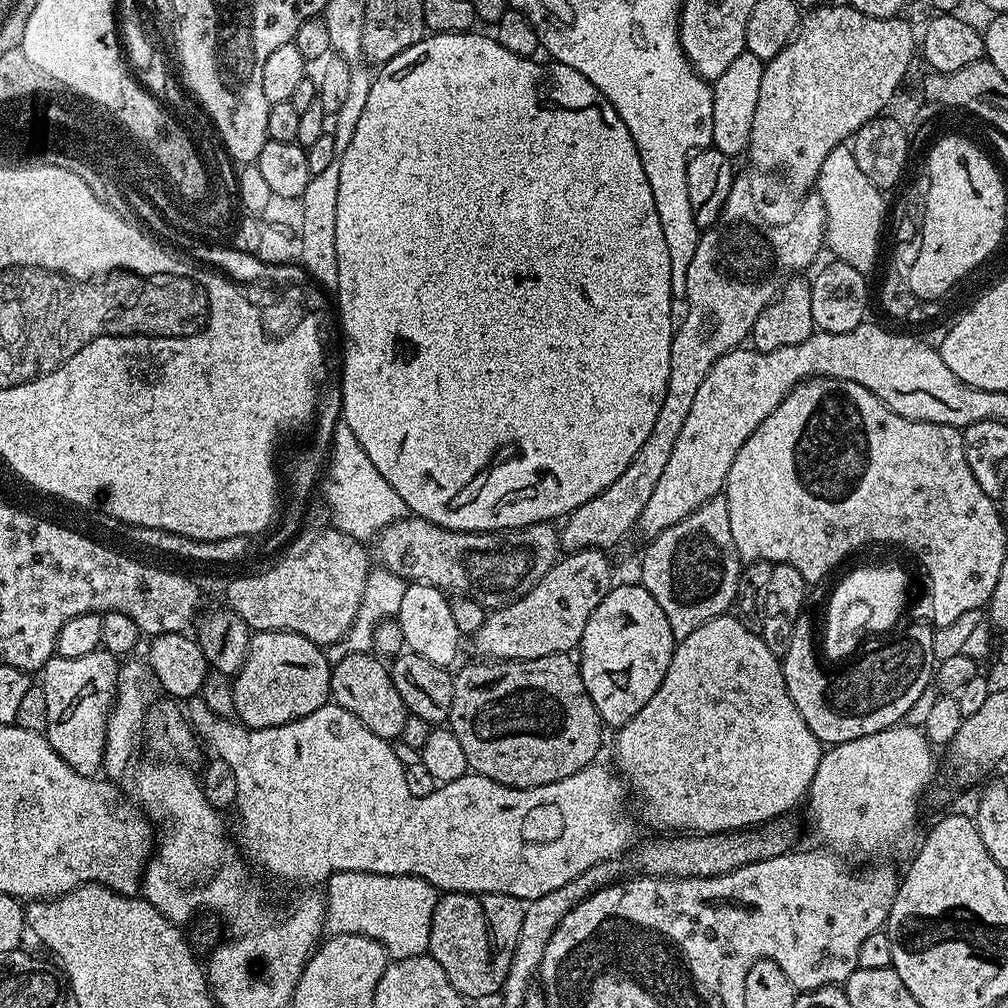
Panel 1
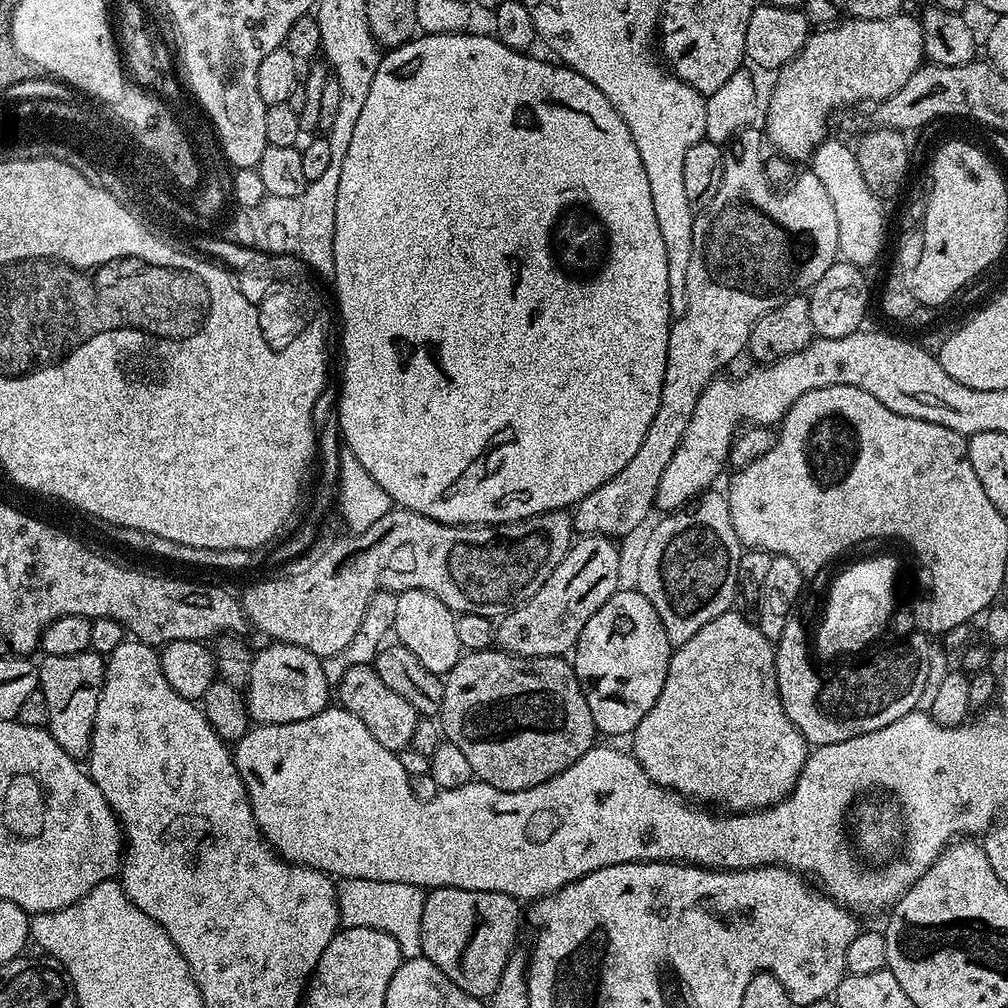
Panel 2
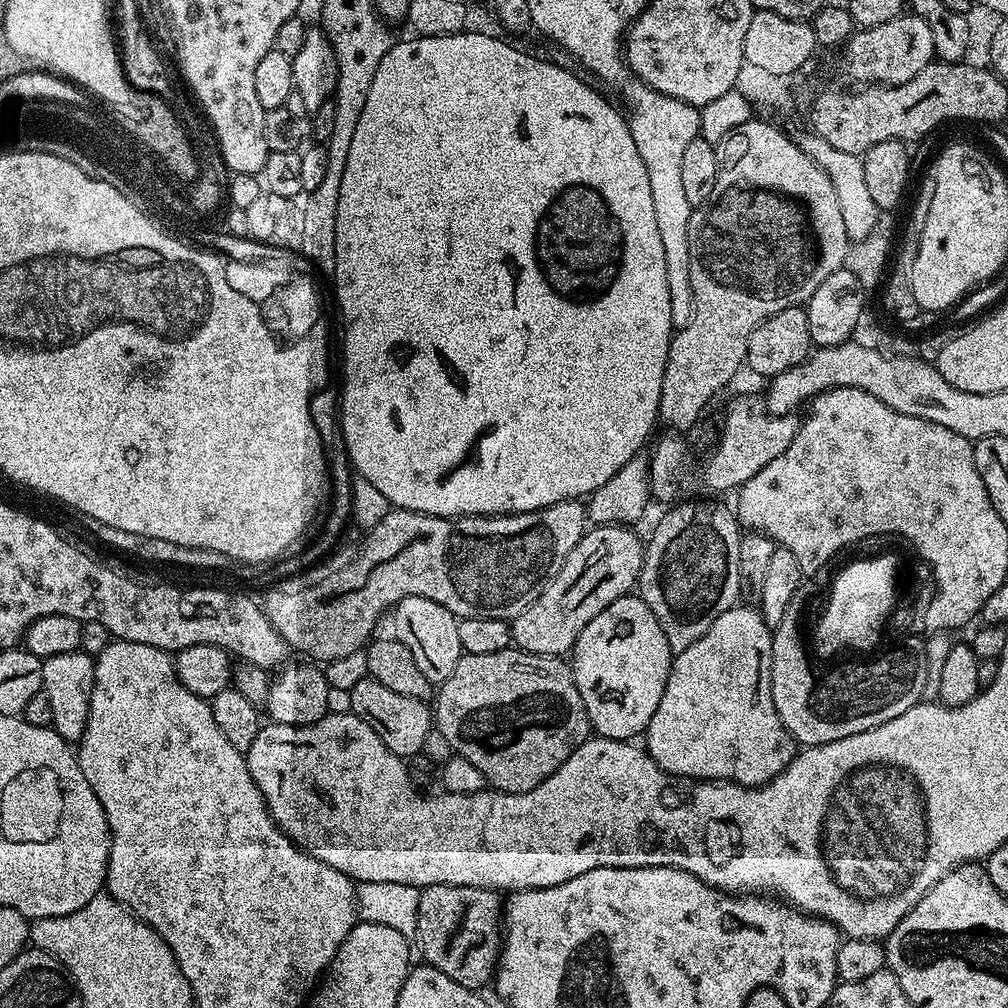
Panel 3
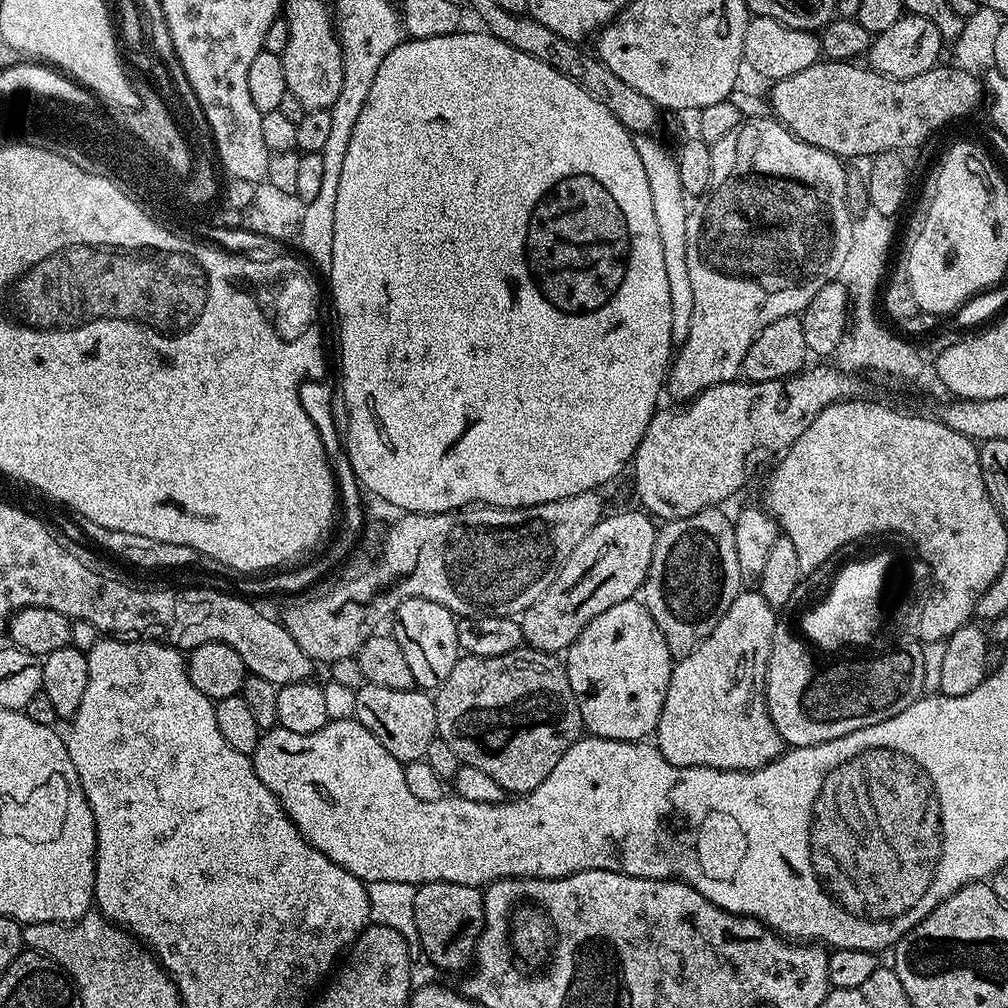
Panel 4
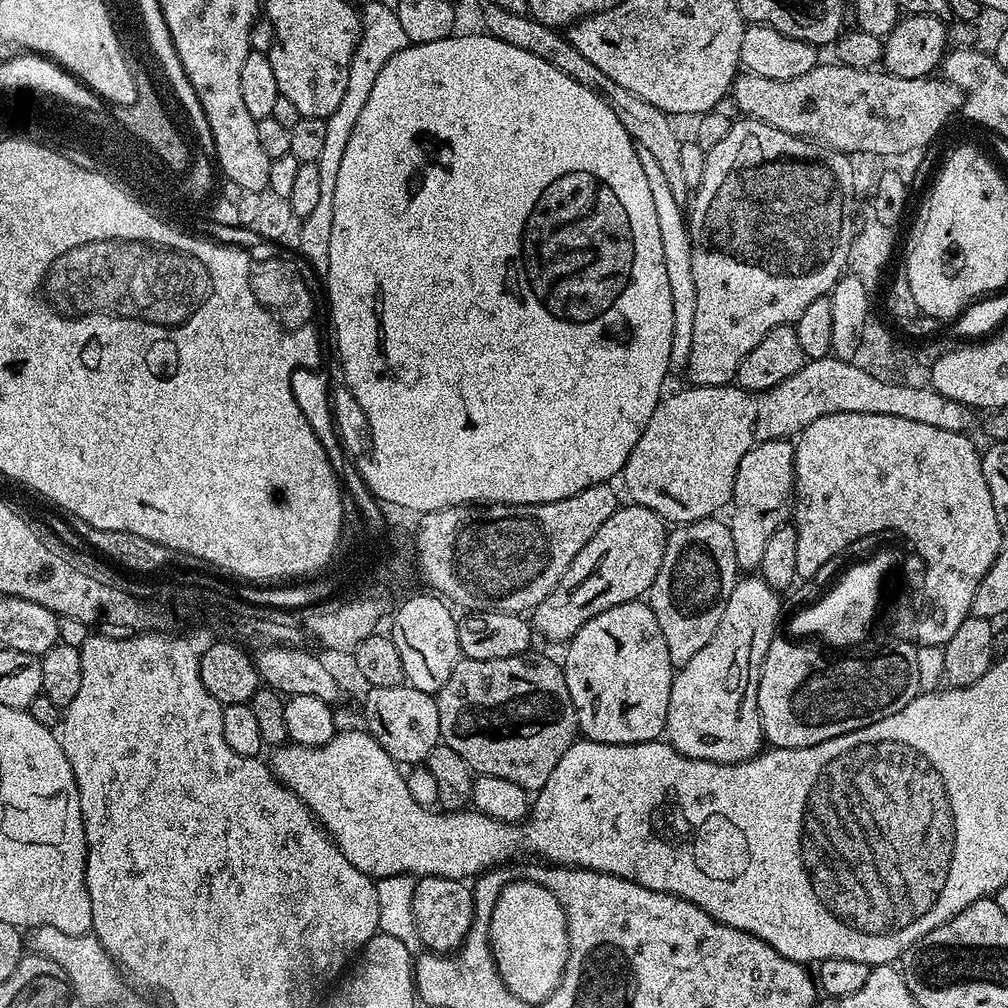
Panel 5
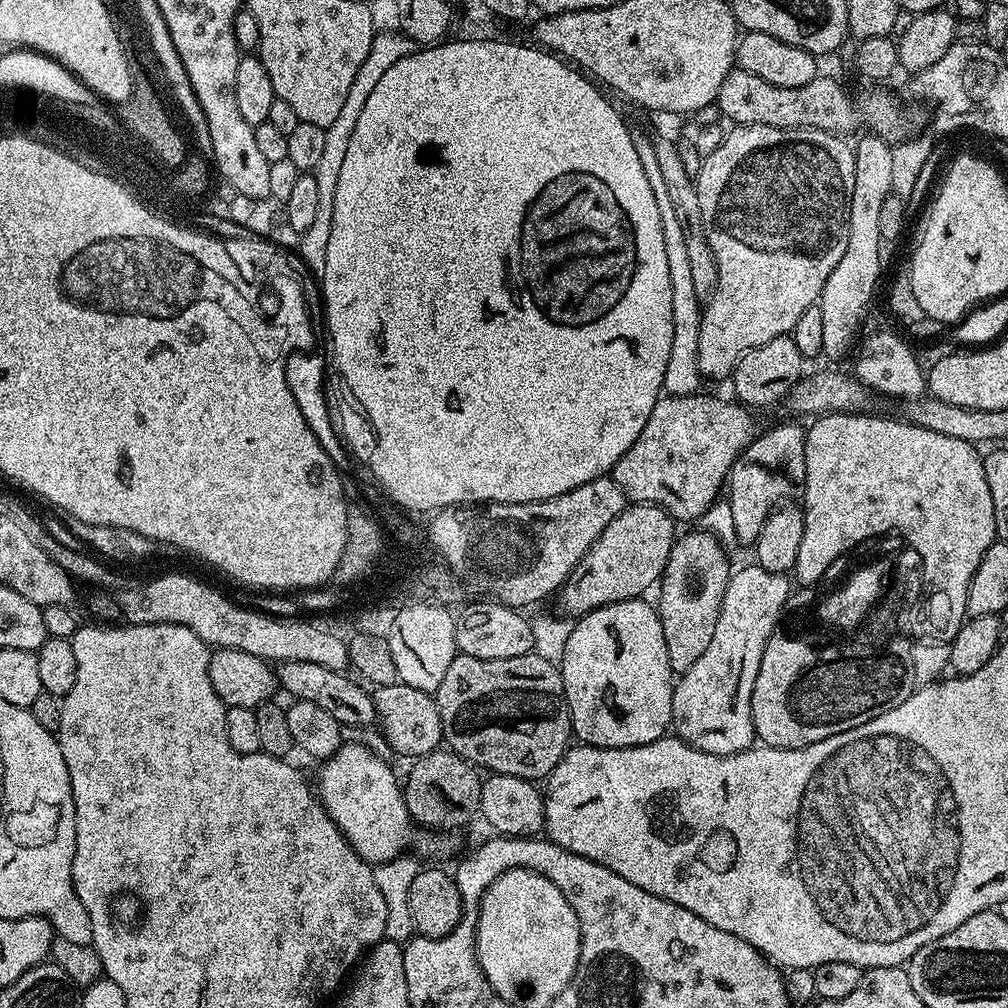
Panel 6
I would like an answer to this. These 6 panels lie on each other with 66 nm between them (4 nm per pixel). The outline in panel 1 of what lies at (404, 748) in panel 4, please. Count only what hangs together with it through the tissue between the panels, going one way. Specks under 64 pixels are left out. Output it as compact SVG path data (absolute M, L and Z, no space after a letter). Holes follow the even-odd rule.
M372 652L341 655L340 659L332 664L330 696L334 703L342 706L342 710L354 714L354 718L358 718L358 722L362 722L366 730L389 742L400 737L402 726L406 726L406 718L410 715L394 686L389 665L383 664Z

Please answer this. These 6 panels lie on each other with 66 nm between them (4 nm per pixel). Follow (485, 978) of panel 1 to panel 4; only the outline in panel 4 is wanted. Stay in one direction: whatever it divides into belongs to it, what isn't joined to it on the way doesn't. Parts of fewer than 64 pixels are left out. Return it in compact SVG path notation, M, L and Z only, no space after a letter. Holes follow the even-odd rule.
M454 882L419 885L414 894L414 926L418 926L418 947L428 955L430 963L448 972L463 973L473 963L480 931L484 929L484 893L480 888Z

